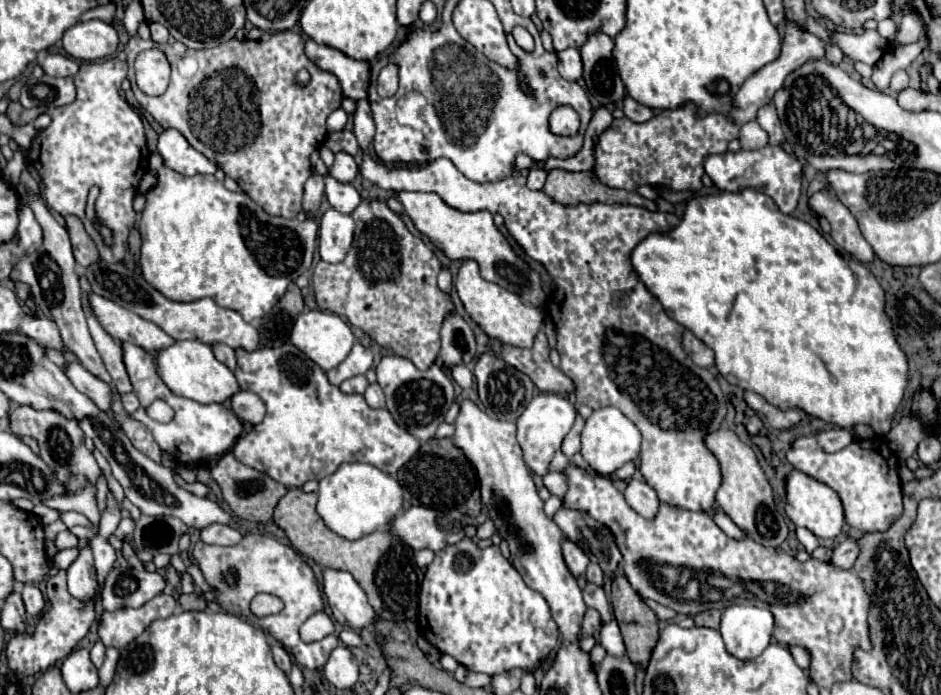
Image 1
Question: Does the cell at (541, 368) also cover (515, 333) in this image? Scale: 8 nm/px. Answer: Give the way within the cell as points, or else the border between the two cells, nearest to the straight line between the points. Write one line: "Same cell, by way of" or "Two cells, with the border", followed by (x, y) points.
Two cells, with the border (490, 340), (500, 342), (502, 345), (511, 345), (512, 347), (531, 349), (533, 347), (537, 334), (543, 329)

